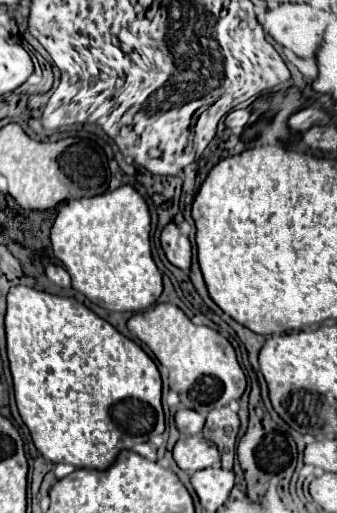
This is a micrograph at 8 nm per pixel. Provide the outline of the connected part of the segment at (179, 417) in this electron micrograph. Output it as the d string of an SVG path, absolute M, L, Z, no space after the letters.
M180 409L176 413L176 427L178 427L178 431L184 437L186 435L198 435L198 433L202 433L204 423L206 423L206 419L200 413L192 411L192 409Z

